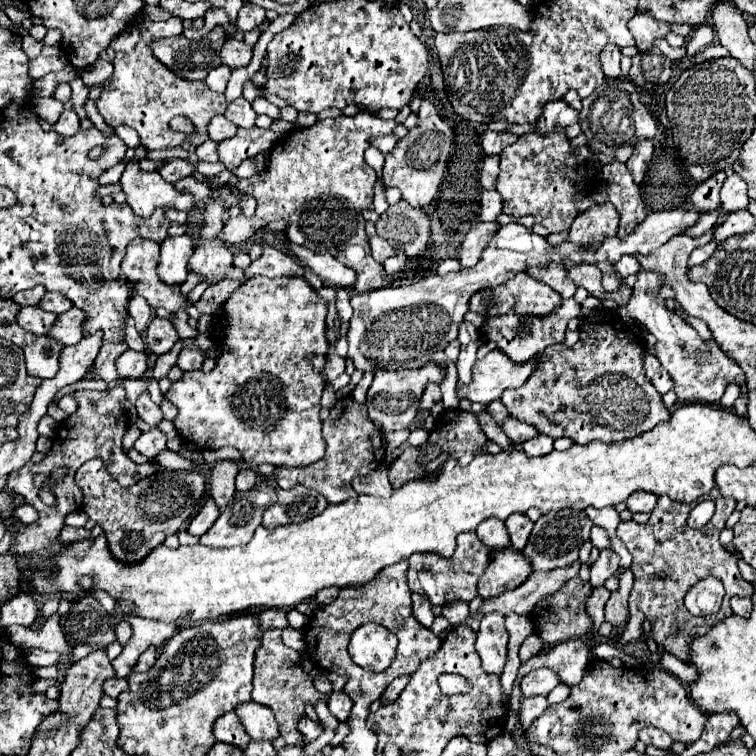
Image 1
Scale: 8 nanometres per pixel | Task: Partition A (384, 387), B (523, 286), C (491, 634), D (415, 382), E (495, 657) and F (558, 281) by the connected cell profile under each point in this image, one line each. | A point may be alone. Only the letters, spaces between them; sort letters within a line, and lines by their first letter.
A D
B
C E
F

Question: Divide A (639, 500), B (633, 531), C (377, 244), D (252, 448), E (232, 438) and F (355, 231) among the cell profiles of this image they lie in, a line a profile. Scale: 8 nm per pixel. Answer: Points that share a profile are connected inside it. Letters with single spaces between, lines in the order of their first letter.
A
B
C
D E
F

